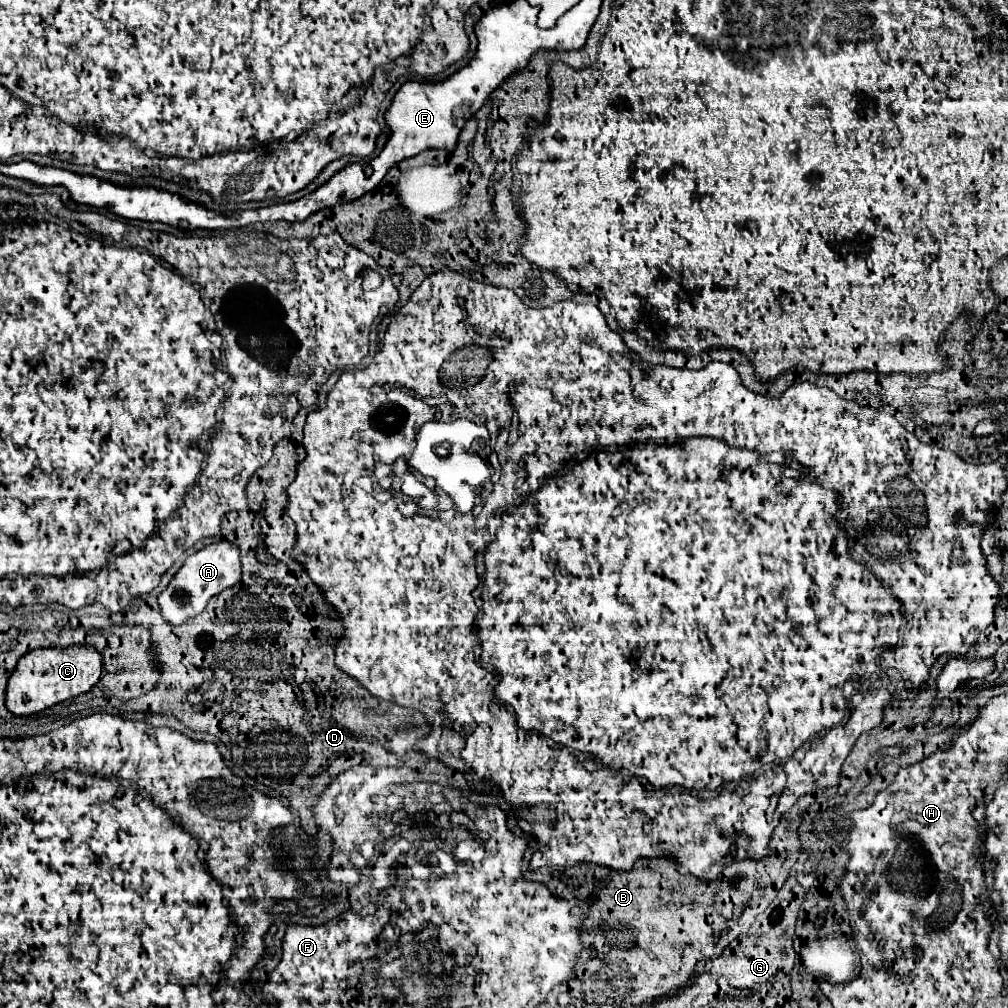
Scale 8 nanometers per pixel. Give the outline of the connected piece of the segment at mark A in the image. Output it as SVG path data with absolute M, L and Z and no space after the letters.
M229 541L209 543L201 551L187 557L185 565L173 577L169 587L159 595L161 613L171 625L181 625L185 619L199 615L213 595L221 593L227 587L233 587L239 581L241 581L239 547L229 543Z

